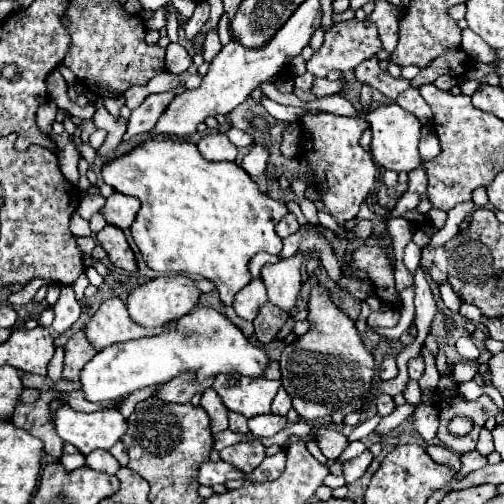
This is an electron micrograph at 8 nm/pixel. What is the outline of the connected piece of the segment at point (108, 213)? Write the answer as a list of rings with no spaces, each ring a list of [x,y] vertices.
[[[114,193],[114,195],[110,195],[106,199],[106,203],[100,209],[100,213],[104,215],[108,225],[114,225],[118,229],[128,229],[132,225],[132,221],[134,221],[138,209],[140,209],[140,201],[138,199]]]

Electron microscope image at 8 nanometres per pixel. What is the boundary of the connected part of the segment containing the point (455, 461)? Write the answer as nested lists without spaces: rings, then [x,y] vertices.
[[[428,445],[428,447],[426,447],[426,453],[428,453],[436,463],[448,465],[448,467],[452,467],[452,469],[456,469],[456,471],[460,471],[460,467],[462,467],[460,457],[458,457],[454,451],[450,451],[450,449],[442,447],[442,445]]]

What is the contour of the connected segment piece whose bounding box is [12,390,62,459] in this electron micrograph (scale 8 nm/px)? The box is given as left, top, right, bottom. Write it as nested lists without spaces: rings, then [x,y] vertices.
[[[59,391],[42,392],[34,403],[18,403],[12,415],[12,423],[30,435],[38,437],[44,443],[44,453],[52,455],[54,459],[62,453],[62,439],[56,435],[56,429],[50,421],[49,403],[58,395]]]

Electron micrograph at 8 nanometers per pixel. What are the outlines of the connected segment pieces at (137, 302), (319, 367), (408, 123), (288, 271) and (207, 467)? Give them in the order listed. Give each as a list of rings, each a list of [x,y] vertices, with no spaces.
[[[170,275],[170,277],[150,279],[148,283],[136,287],[128,295],[126,305],[128,305],[130,317],[136,323],[140,323],[142,327],[162,327],[168,321],[174,321],[174,319],[180,319],[180,317],[188,315],[196,307],[200,295],[202,293],[196,287],[196,281],[192,277],[186,277],[186,275]]]
[[[314,285],[310,291],[308,321],[308,333],[286,345],[278,361],[282,373],[280,383],[290,395],[294,409],[308,421],[322,419],[334,411],[342,411],[344,415],[360,411],[372,389],[376,361],[364,347],[354,321],[338,309],[324,285]]]
[[[388,103],[388,105],[380,105],[374,111],[364,115],[366,121],[370,123],[372,129],[372,155],[374,159],[384,167],[384,169],[392,169],[396,173],[400,171],[412,171],[420,165],[420,153],[418,153],[418,141],[420,141],[420,121],[406,109],[402,109],[396,103]]]
[[[294,255],[290,259],[280,259],[280,263],[262,267],[262,281],[268,291],[268,299],[282,311],[292,313],[296,297],[300,293],[300,265],[306,257]]]
[[[208,461],[204,465],[200,465],[198,471],[198,483],[200,485],[216,485],[216,483],[224,483],[228,479],[238,479],[234,477],[236,473],[240,473],[238,469],[234,469],[232,465],[228,465],[226,461]]]

